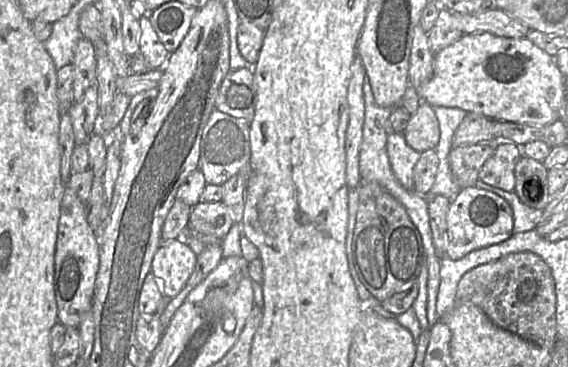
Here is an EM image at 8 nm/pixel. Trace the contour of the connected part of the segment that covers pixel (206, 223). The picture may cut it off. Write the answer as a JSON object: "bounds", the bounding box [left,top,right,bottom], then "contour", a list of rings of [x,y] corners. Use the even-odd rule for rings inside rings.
{"bounds":[188,201,233,239],"contour":[[[200,201],[191,209],[188,227],[196,232],[223,239],[233,224],[230,209],[222,201]]]}

